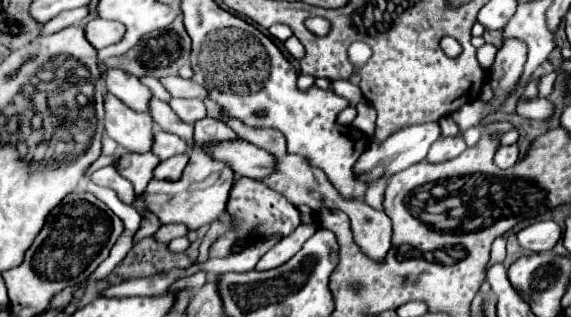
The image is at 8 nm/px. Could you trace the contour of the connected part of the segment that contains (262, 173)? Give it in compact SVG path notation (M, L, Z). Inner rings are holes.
M245 140L221 142L221 146L209 146L209 150L213 150L213 158L229 162L239 176L263 180L275 172L275 156Z

